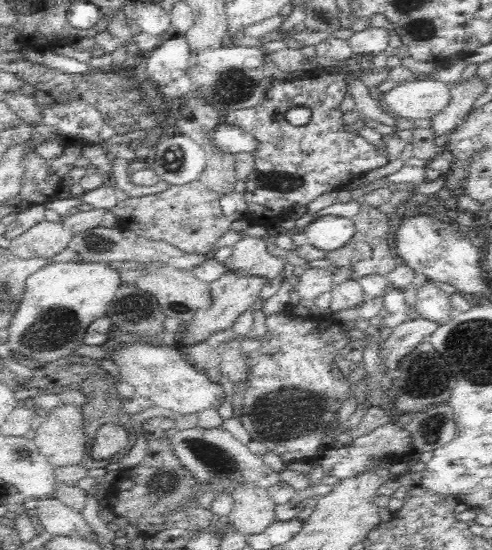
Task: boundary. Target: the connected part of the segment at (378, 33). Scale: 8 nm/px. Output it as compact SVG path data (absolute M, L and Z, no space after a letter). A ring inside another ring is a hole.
M370 27L355 33L347 44L351 48L353 58L376 58L384 54L389 44L389 33L383 28Z

